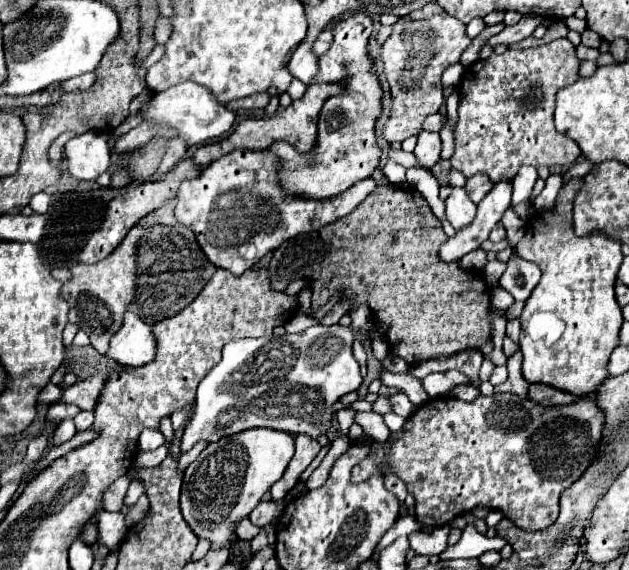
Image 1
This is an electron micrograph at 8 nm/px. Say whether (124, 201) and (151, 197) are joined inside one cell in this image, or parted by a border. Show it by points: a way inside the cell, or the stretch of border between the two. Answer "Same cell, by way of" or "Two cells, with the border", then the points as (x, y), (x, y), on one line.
Same cell, by way of (138, 204)

